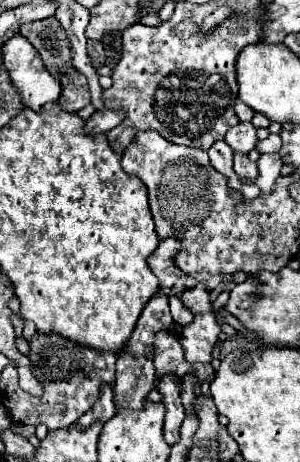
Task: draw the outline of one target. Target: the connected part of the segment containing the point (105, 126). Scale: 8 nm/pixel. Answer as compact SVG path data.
M105 109L103 113L93 113L87 121L85 121L85 133L87 135L97 135L97 133L107 133L111 131L115 125L119 125L119 121L123 119L123 113L115 113Z

